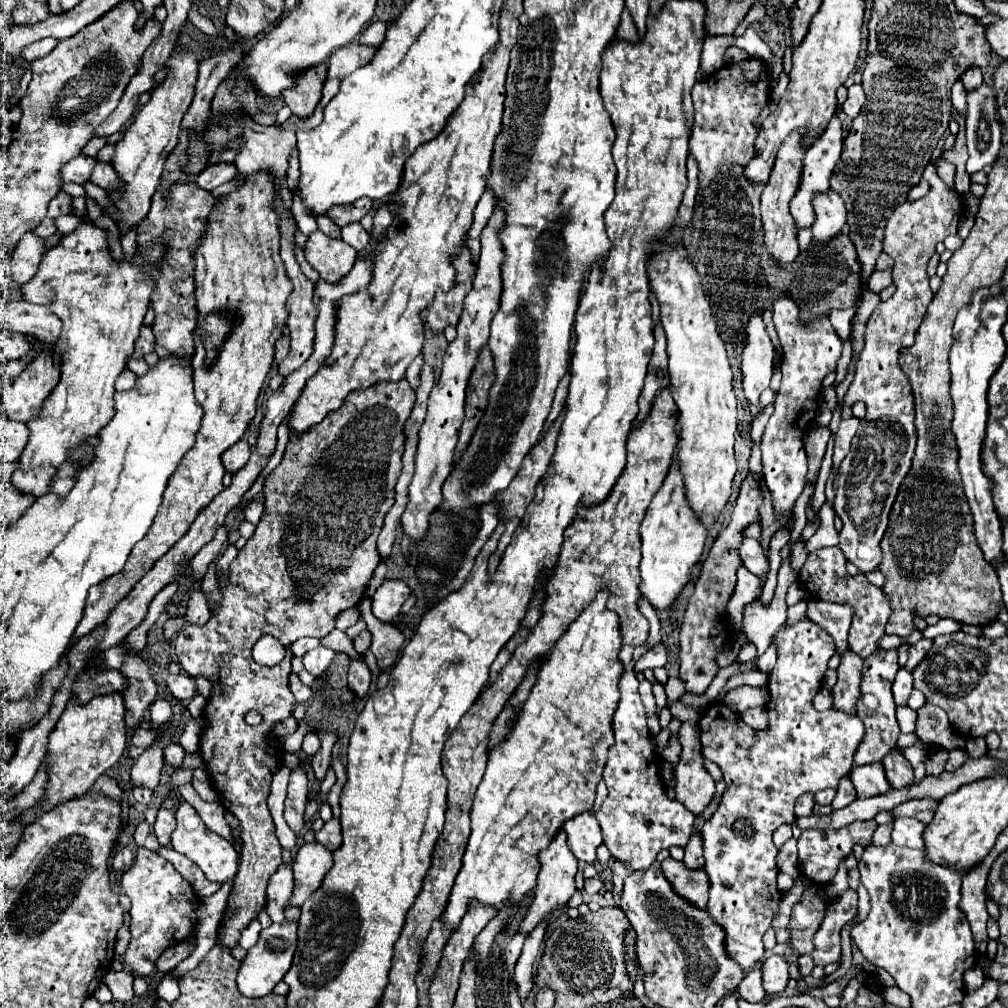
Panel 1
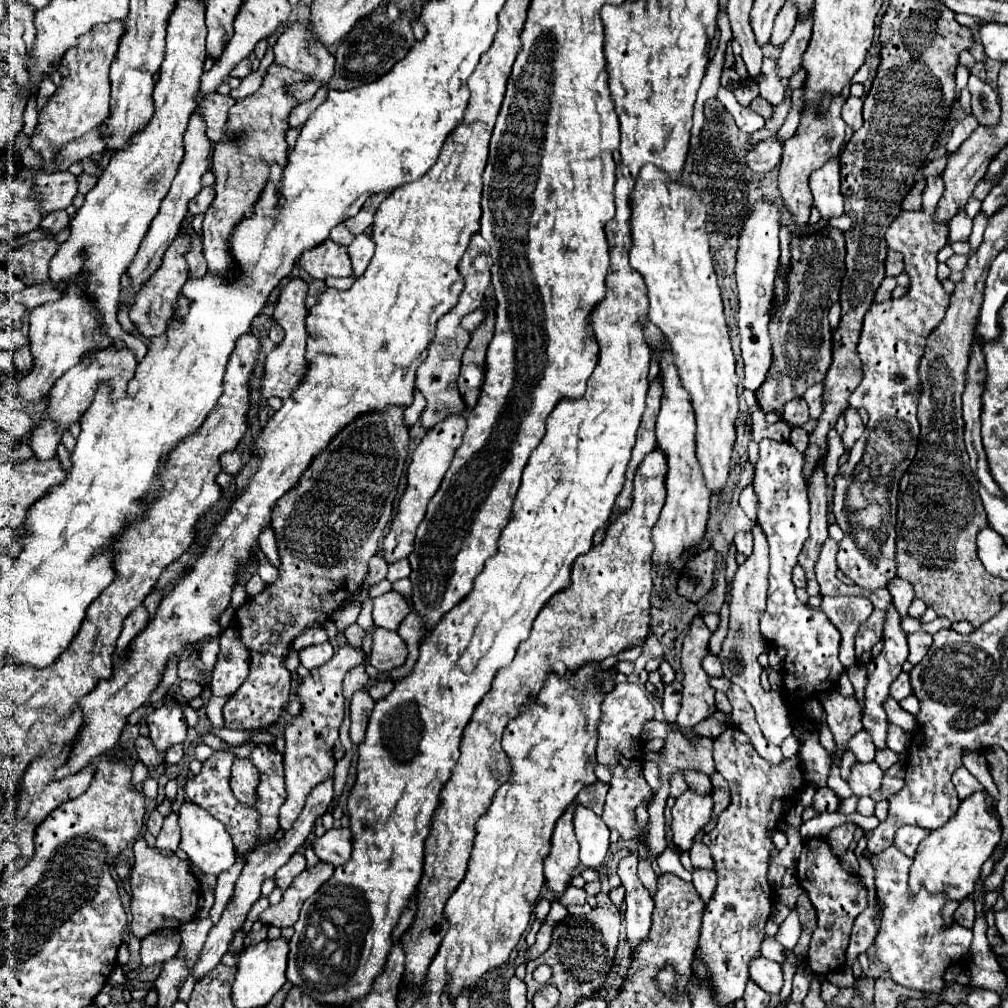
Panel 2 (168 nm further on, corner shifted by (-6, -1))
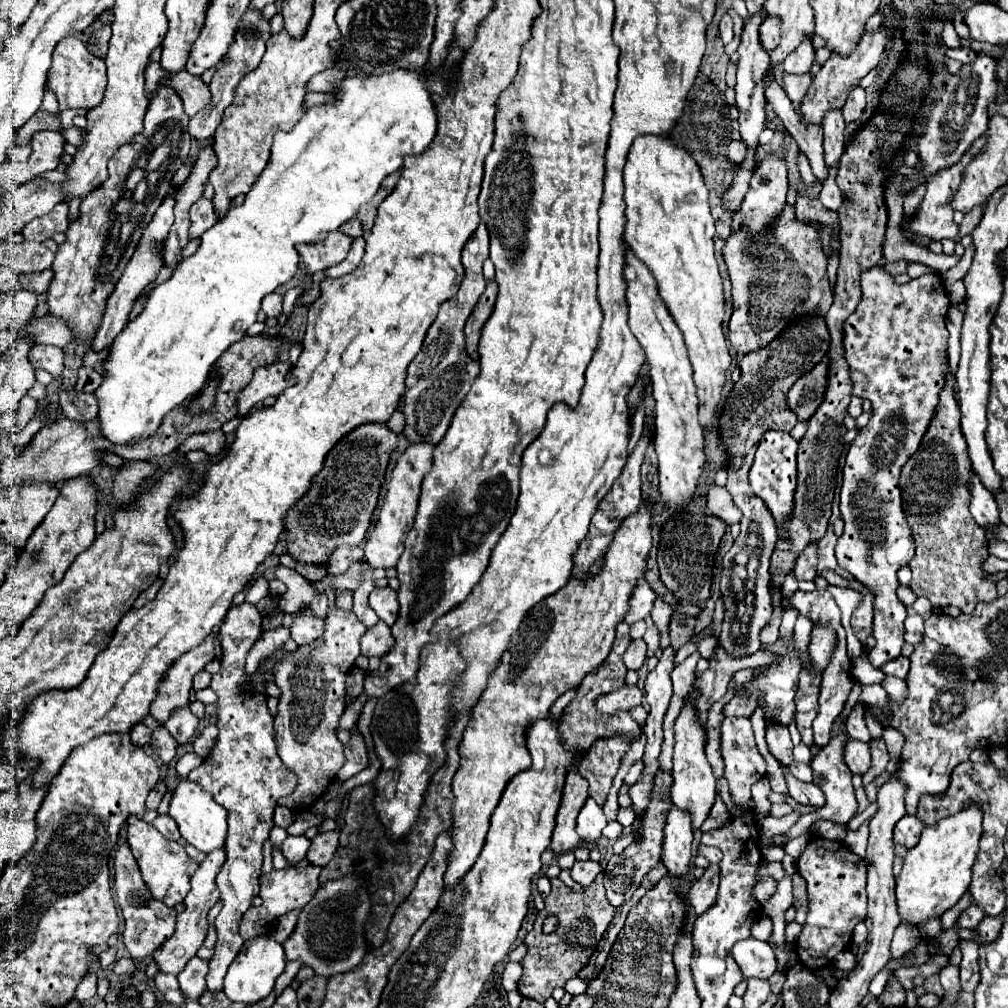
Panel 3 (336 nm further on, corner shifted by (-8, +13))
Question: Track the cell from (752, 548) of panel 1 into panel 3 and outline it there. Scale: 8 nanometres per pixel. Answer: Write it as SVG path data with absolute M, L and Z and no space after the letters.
M711 487L709 495L707 495L707 509L717 515L719 519L723 519L727 525L737 523L739 525L739 509L735 507L731 495L723 489L723 487Z

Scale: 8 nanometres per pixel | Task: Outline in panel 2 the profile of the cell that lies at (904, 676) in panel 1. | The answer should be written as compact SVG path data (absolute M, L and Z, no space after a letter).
M901 673L901 675L891 683L889 695L895 697L897 701L901 701L901 699L905 699L905 697L911 695L911 683L909 683L909 675L907 675L907 673Z

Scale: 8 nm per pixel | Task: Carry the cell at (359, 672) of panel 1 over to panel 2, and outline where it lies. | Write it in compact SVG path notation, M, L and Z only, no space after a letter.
M357 691L353 695L351 705L349 705L349 715L351 715L349 737L351 737L353 745L361 745L361 739L365 739L365 729L367 729L367 721L373 711L373 705L375 705L375 701L365 691Z

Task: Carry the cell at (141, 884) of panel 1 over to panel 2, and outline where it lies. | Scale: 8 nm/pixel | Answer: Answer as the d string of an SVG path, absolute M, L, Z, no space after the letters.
M143 837L135 841L133 855L135 855L135 863L133 863L133 871L131 871L131 895L133 895L133 899L131 899L131 913L133 913L131 933L137 939L145 939L149 933L153 933L157 929L179 929L179 925L189 923L197 911L197 895L199 895L199 881L189 871L189 861L181 861L175 853L161 855L155 847L149 847Z

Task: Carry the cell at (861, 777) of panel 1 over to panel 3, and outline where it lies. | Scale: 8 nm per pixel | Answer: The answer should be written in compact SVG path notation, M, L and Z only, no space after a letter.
M849 739L845 745L845 763L851 769L851 773L855 775L865 775L871 767L871 753L869 753L869 745Z

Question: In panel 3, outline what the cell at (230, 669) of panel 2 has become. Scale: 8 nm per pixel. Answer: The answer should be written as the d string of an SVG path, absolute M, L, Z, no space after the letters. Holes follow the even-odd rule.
M251 603L233 605L219 627L219 643L223 649L221 669L213 675L211 687L215 689L218 705L217 727L219 734L213 751L207 759L189 773L189 781L201 785L213 799L229 813L229 835L225 841L227 859L217 875L217 887L221 893L221 913L215 919L217 945L215 955L209 961L207 989L221 991L227 967L239 955L243 937L239 935L239 921L245 911L251 909L253 899L259 895L259 875L263 865L263 845L269 839L273 823L273 811L277 799L293 793L297 777L283 765L275 747L273 717L267 711L265 697L241 695L241 685L249 679L243 671L245 657L253 643L263 633L261 613ZM223 679L223 681L217 681ZM223 683L223 685L221 685Z

